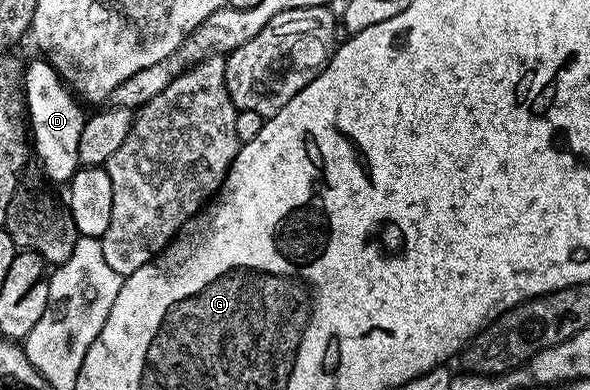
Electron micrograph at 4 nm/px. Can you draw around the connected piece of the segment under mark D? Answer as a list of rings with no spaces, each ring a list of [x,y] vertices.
[[[37,59],[29,63],[22,73],[22,99],[26,119],[30,121],[28,131],[34,141],[34,149],[43,173],[52,181],[67,183],[73,173],[79,170],[77,157],[78,137],[87,119],[85,108],[67,87],[67,84],[56,70],[45,59]]]

